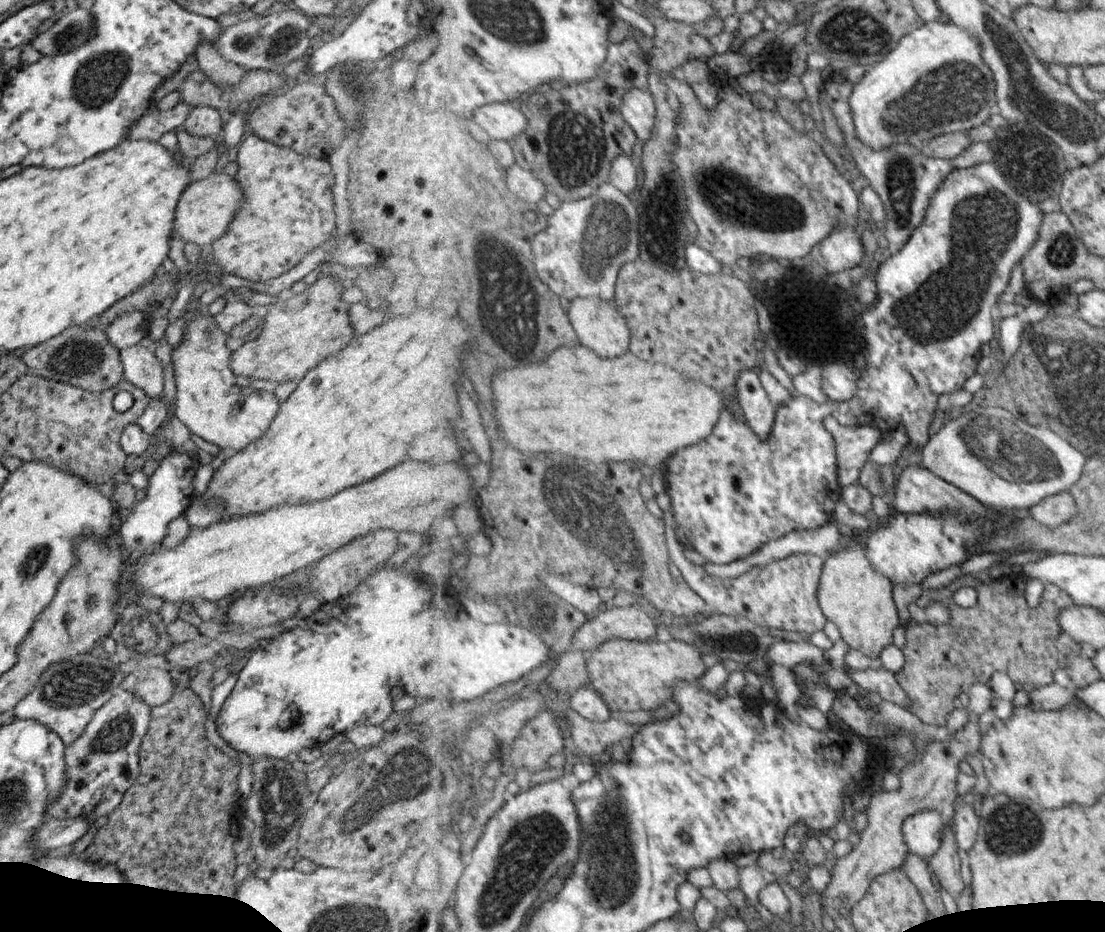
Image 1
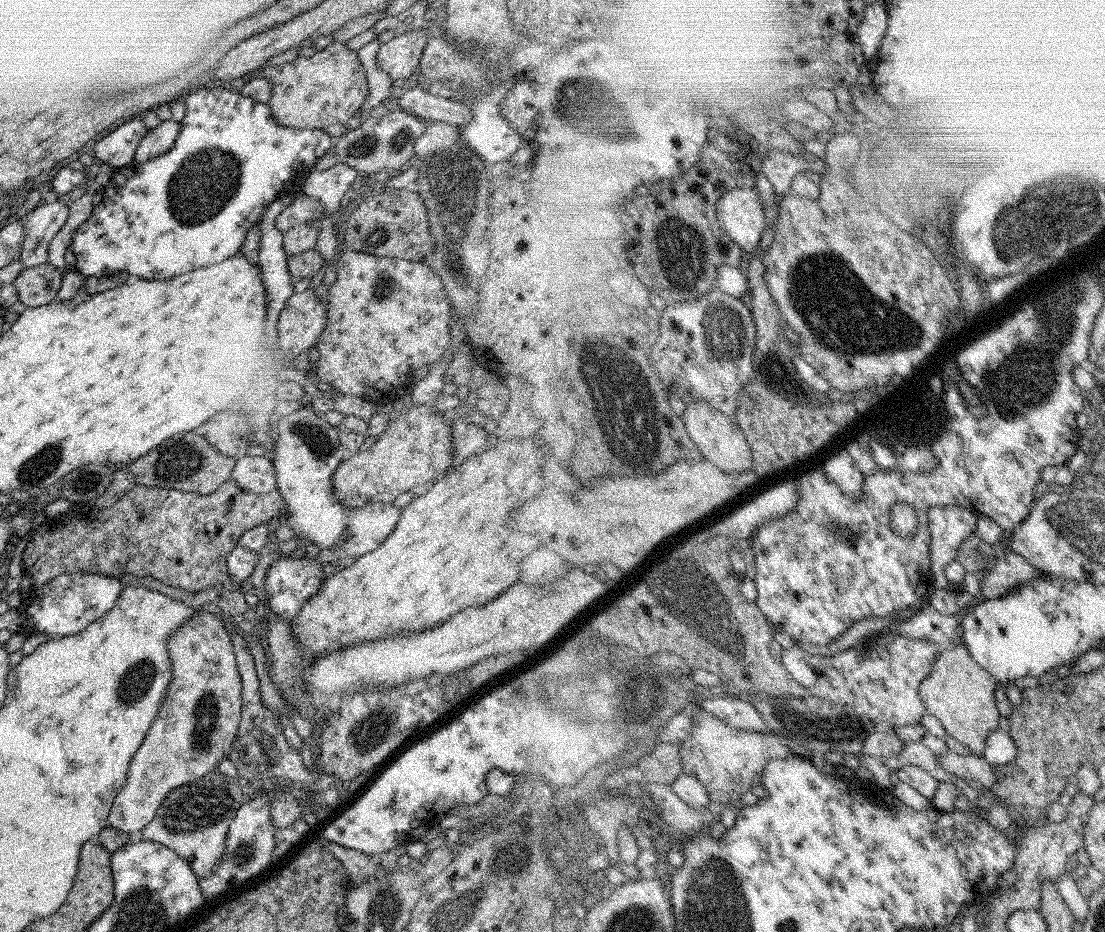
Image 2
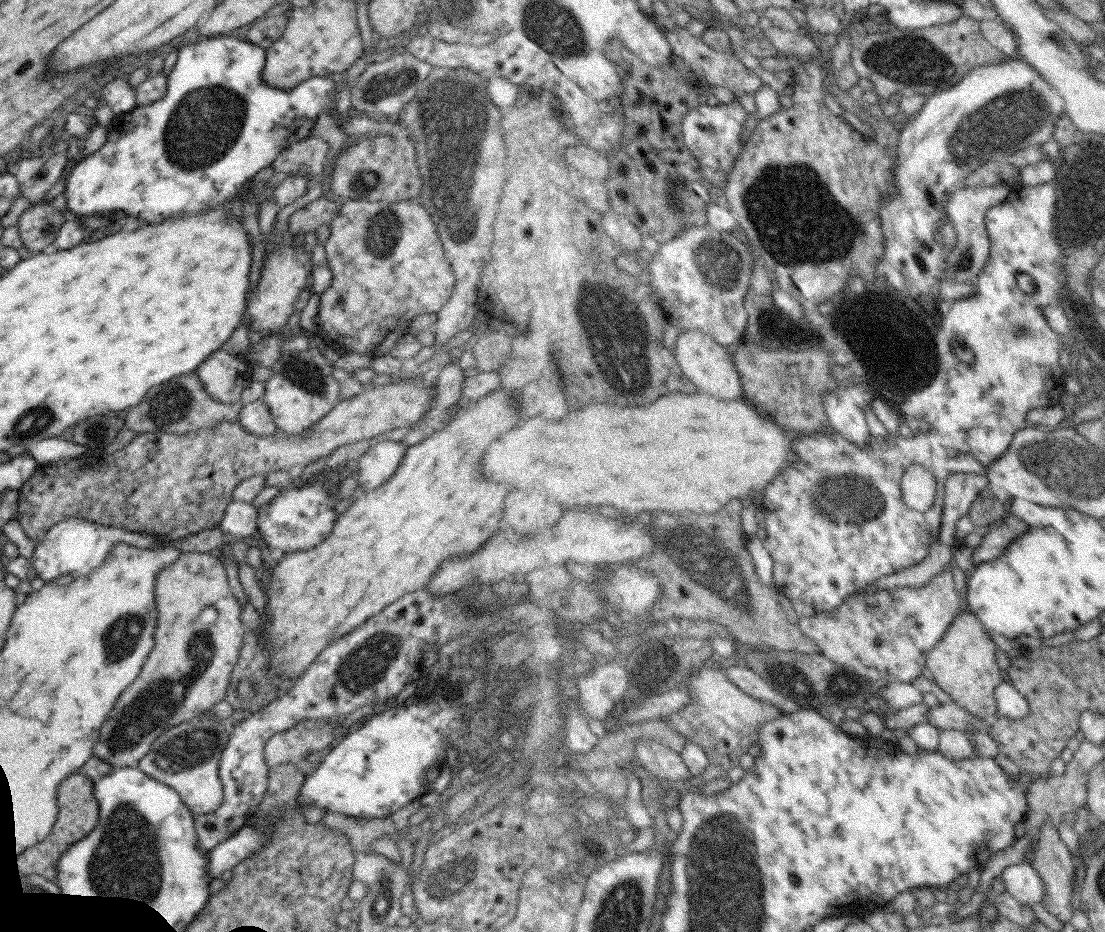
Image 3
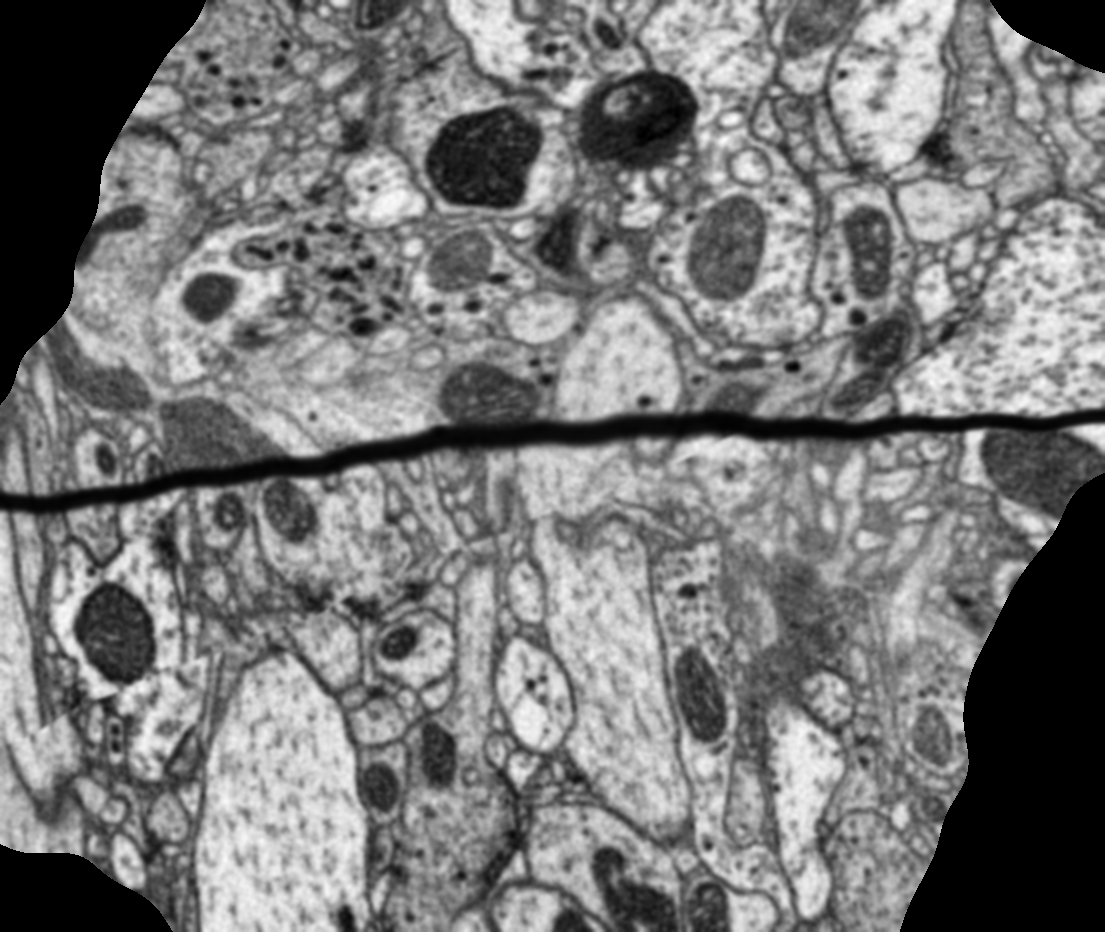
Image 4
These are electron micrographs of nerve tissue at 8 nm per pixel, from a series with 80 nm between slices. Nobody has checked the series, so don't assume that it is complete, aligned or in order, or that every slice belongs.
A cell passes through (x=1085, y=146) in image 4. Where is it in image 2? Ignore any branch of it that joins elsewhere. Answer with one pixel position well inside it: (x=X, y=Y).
(x=1044, y=854)

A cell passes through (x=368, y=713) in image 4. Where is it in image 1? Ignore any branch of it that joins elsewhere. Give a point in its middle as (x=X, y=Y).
(x=129, y=330)

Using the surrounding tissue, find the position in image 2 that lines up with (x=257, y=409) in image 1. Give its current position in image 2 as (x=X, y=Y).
(x=366, y=521)

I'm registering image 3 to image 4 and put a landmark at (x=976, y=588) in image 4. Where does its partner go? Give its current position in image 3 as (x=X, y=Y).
(x=595, y=863)

